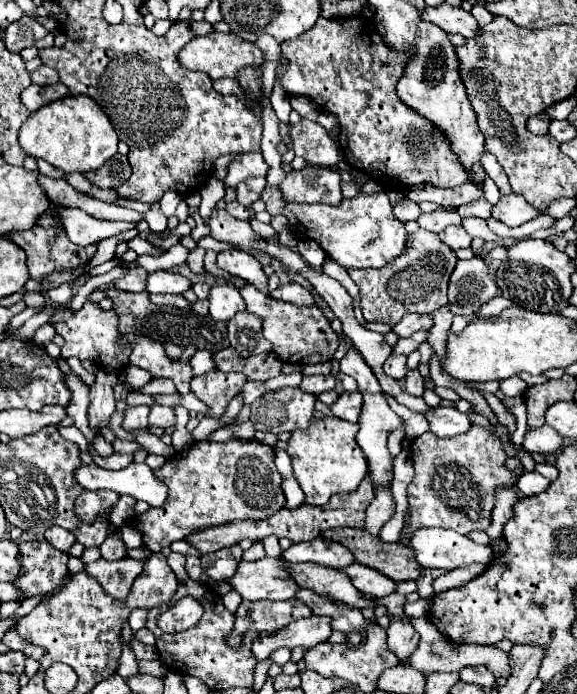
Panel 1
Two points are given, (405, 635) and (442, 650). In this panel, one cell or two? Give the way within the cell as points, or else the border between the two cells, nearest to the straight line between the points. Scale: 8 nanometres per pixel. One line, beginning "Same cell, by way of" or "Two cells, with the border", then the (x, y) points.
Two cells, with the border (404, 662), (408, 660), (408, 656), (411, 656), (412, 652), (415, 652), (420, 639), (419, 633), (411, 624), (412, 618)

